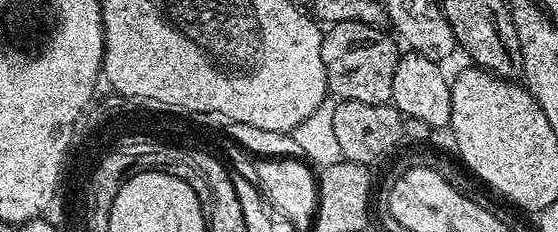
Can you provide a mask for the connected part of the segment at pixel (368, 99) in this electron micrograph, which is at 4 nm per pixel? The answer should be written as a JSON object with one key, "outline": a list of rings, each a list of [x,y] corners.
{"outline":[[[336,21],[324,32],[321,59],[325,63],[327,88],[339,101],[386,105],[393,95],[393,75],[401,56],[401,45],[390,32],[360,21]]]}

